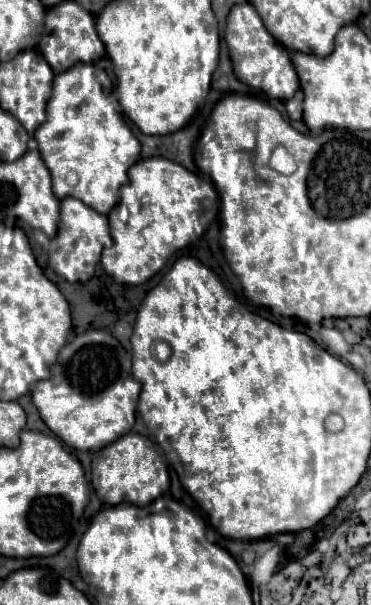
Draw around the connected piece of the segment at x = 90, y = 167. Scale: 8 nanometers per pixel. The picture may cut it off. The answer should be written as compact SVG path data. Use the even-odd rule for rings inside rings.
M76 64L56 74L46 122L34 132L34 138L42 160L50 168L54 194L58 198L74 196L102 214L118 204L120 188L128 182L126 172L140 158L140 142L112 100L112 82L94 64Z

